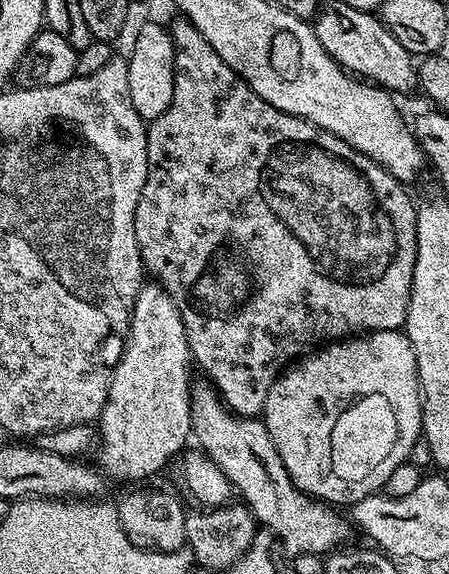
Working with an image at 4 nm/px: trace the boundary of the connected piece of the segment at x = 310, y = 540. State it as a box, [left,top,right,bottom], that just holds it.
[192,381,354,556]

